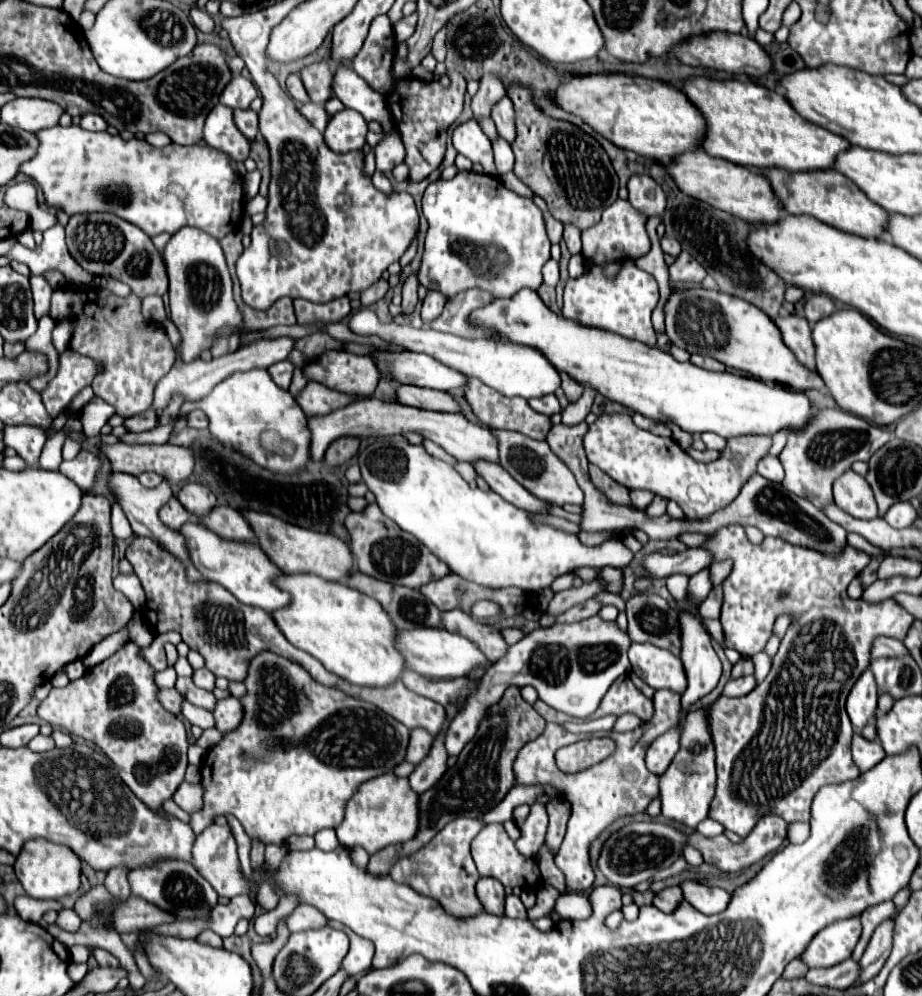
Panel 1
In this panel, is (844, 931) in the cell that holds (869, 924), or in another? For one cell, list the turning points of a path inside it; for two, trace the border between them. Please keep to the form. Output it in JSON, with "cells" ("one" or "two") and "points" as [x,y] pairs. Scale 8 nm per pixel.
{"cells":"two","points":[[851,958],[852,953],[854,952],[854,949],[856,948],[856,945],[858,944],[858,941],[861,937],[860,916]]}

